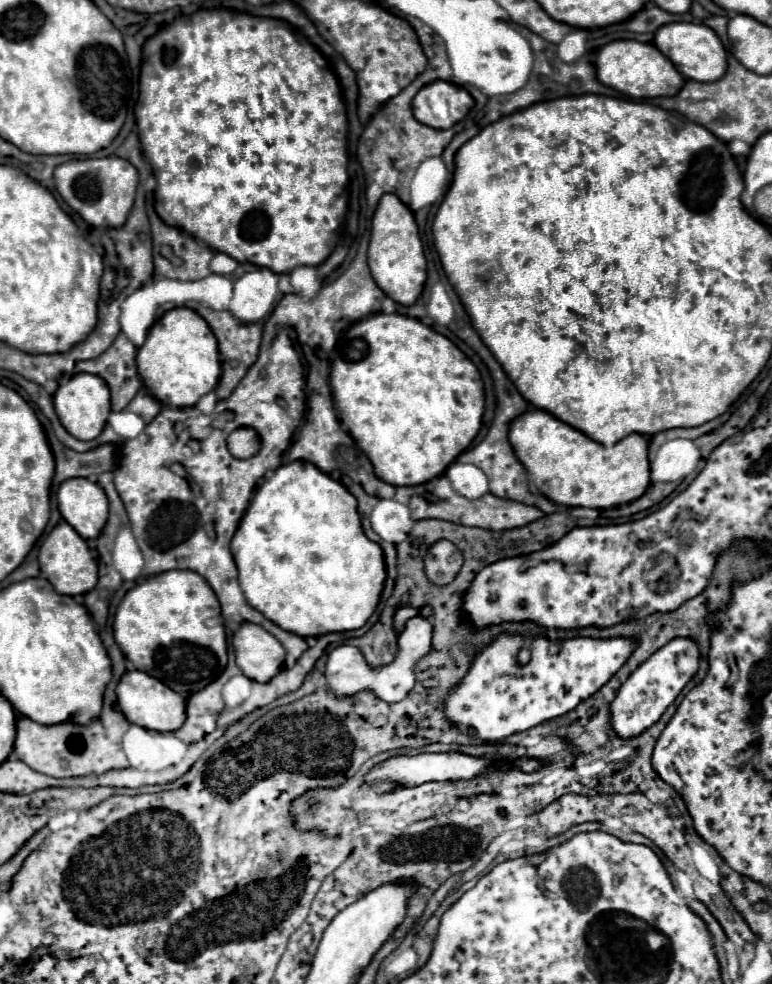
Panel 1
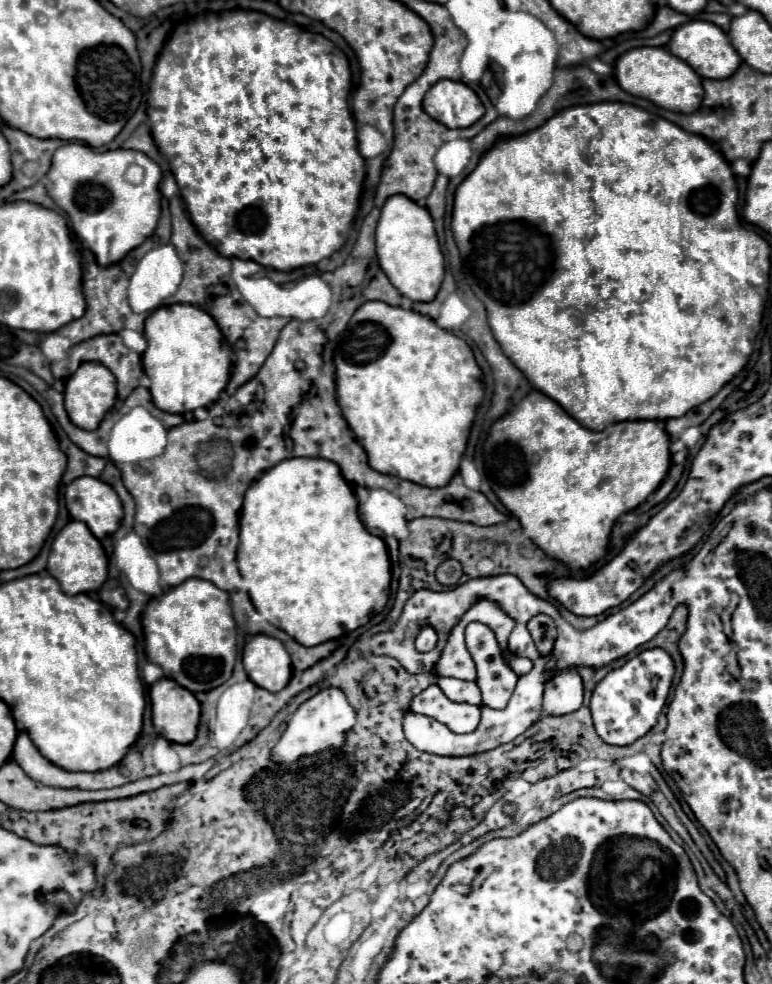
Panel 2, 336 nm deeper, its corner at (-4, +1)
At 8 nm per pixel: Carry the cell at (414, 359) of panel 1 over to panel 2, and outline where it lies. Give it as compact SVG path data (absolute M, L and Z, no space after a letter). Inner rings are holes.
M374 300L360 306L342 332L334 350L334 366L338 404L356 440L366 450L368 464L382 474L392 474L422 486L446 486L458 472L476 406L484 396L482 372L470 346L452 332L438 328L428 316Z

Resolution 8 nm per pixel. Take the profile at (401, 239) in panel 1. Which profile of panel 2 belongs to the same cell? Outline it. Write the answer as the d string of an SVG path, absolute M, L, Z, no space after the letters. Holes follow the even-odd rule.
M402 194L390 196L382 206L376 228L376 254L380 268L402 296L418 302L430 302L436 298L444 280L444 254L438 244L432 216L426 208L418 206Z

